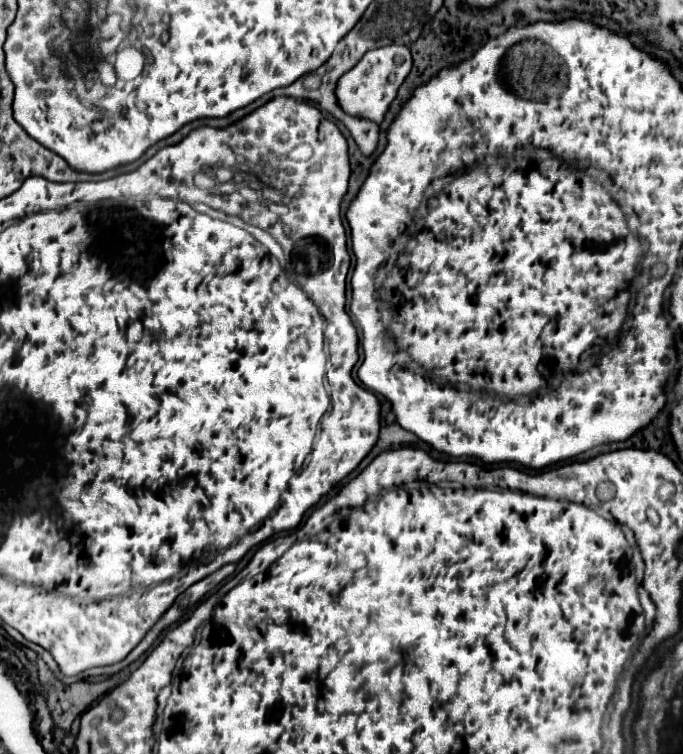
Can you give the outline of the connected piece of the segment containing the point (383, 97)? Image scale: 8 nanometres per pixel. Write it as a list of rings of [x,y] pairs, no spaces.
[[[392,44],[392,46],[370,50],[350,72],[346,72],[340,78],[340,84],[336,86],[338,104],[352,116],[362,116],[380,124],[390,102],[396,98],[400,84],[410,74],[410,70],[412,70],[412,56],[408,46]]]

